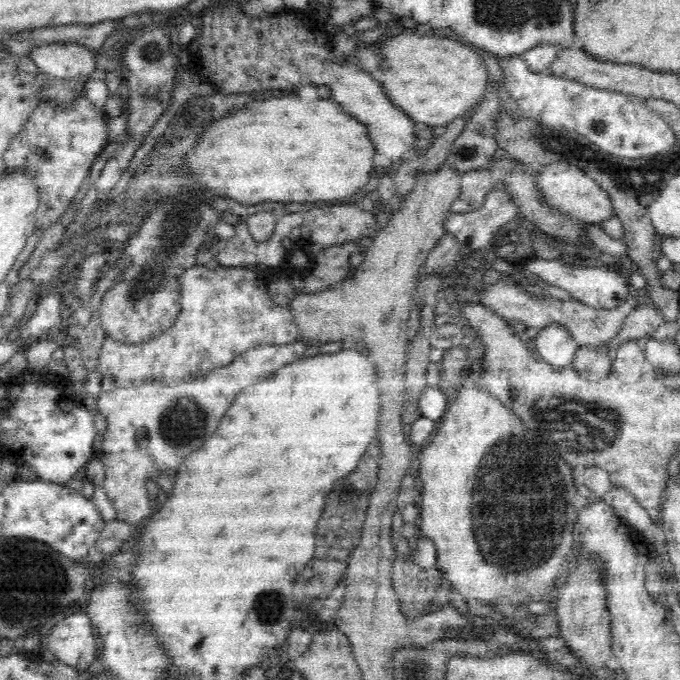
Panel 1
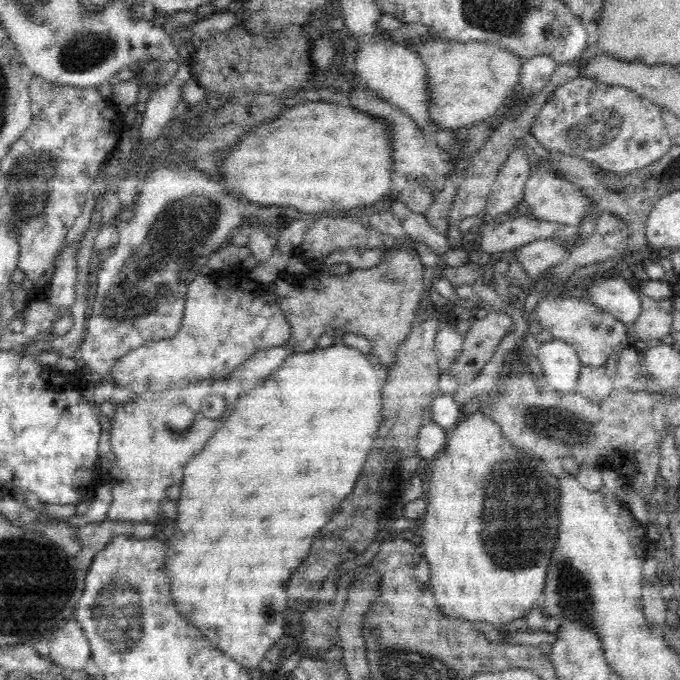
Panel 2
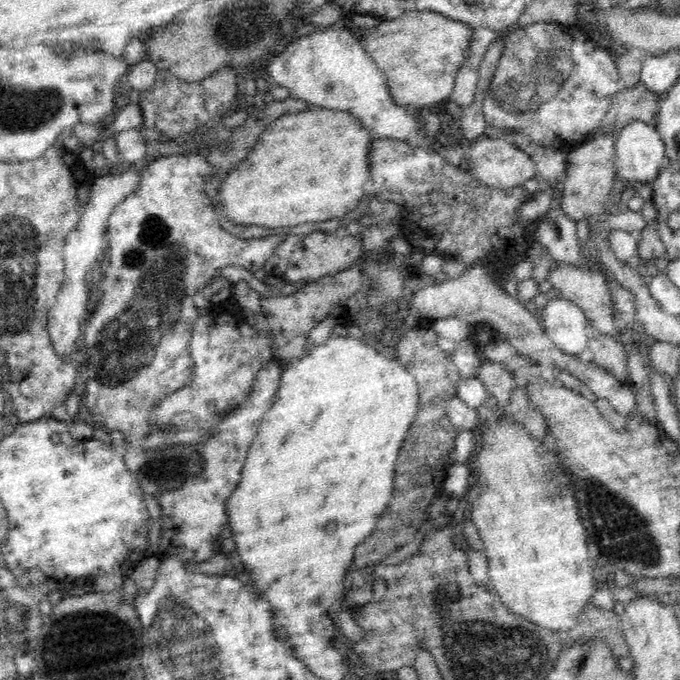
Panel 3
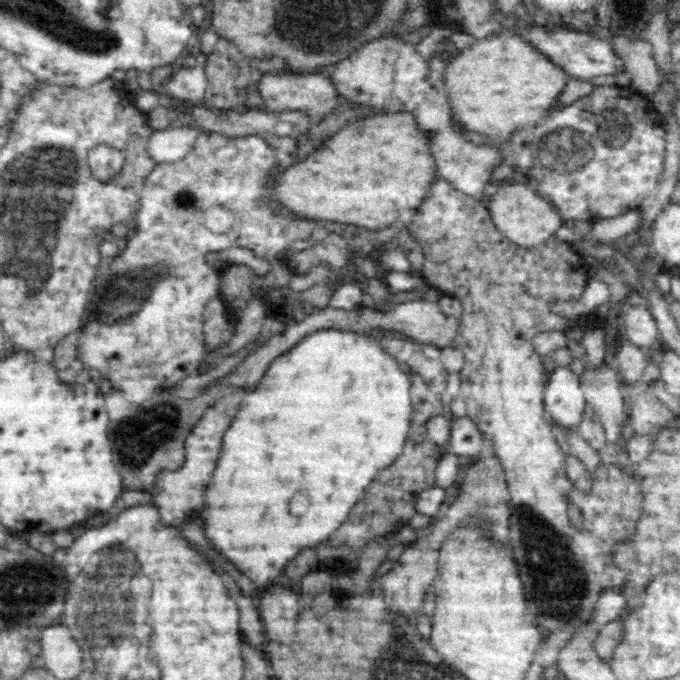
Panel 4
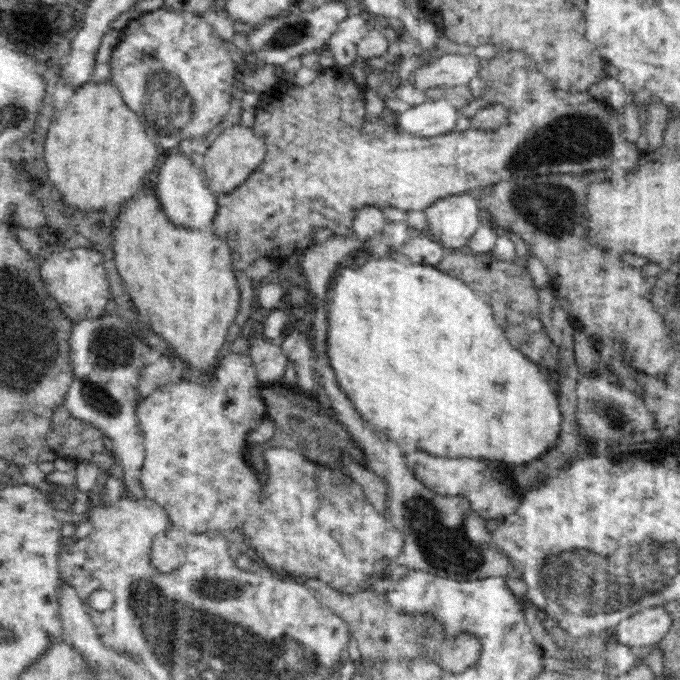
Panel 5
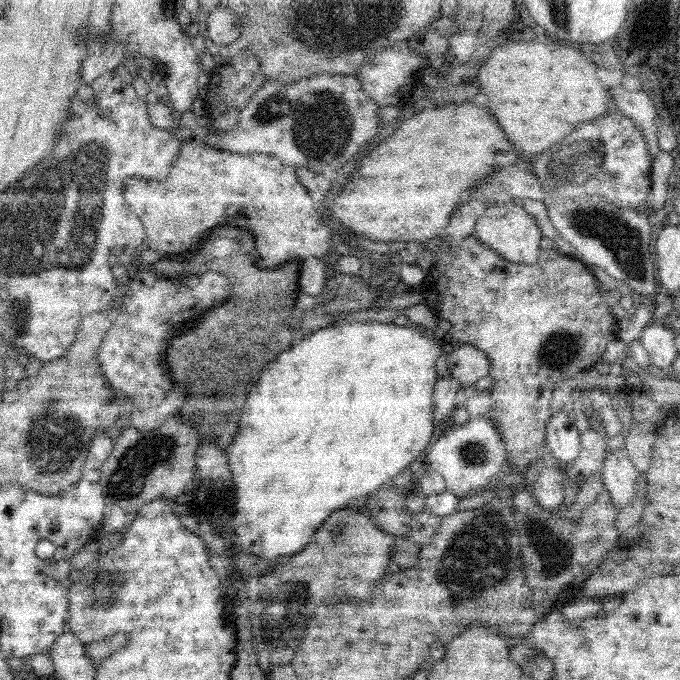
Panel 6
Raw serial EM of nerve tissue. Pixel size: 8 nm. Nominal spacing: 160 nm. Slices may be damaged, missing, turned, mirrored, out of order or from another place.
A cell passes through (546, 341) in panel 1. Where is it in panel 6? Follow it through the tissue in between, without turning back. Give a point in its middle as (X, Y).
(563, 437)

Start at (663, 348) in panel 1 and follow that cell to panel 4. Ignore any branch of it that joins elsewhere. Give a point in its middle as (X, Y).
(675, 373)

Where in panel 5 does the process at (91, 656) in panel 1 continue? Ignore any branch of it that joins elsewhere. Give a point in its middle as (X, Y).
(648, 627)

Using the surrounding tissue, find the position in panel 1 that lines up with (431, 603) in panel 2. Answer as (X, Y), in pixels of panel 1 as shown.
(431, 603)

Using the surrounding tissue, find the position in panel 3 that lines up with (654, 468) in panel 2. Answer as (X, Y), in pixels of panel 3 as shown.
(675, 391)

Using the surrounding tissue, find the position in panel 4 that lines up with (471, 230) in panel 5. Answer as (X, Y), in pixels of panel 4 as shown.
(455, 466)

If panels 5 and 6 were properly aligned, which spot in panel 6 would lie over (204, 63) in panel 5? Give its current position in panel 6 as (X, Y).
(611, 193)

